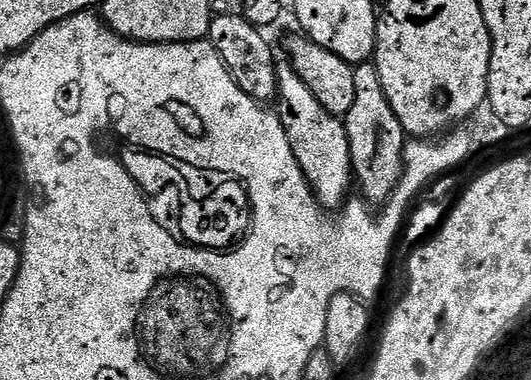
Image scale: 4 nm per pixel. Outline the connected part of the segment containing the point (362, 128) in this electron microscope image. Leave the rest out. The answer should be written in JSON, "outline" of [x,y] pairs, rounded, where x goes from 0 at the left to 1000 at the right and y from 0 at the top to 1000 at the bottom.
{"outline":[[[685,166],[669,174],[669,216],[672,250],[665,258],[665,282],[653,295],[650,326],[657,355],[657,397],[661,400],[661,442],[667,474],[684,495],[682,516],[701,542],[719,542],[740,513],[759,466],[759,387],[763,353],[748,303],[740,303],[740,282],[733,282],[733,261],[725,261],[725,239],[718,239],[718,208],[710,197],[704,168]]]}

